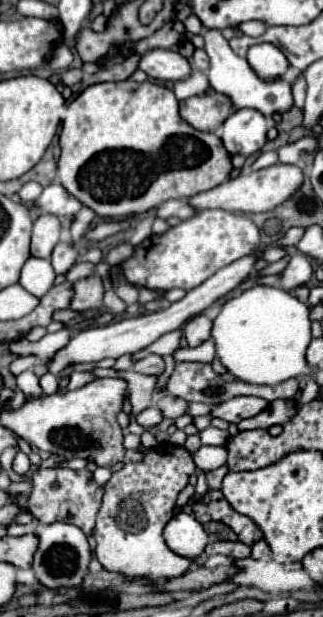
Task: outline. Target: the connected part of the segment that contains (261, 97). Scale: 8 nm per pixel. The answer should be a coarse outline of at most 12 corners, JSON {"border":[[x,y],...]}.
{"border":[[204,29],[210,87],[266,117],[292,107],[284,79],[262,81],[220,29]]}

